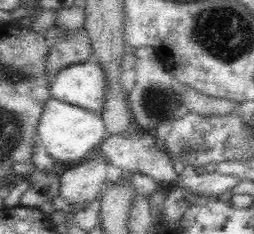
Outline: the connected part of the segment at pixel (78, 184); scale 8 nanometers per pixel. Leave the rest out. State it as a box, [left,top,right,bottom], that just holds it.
[58,152,111,210]

